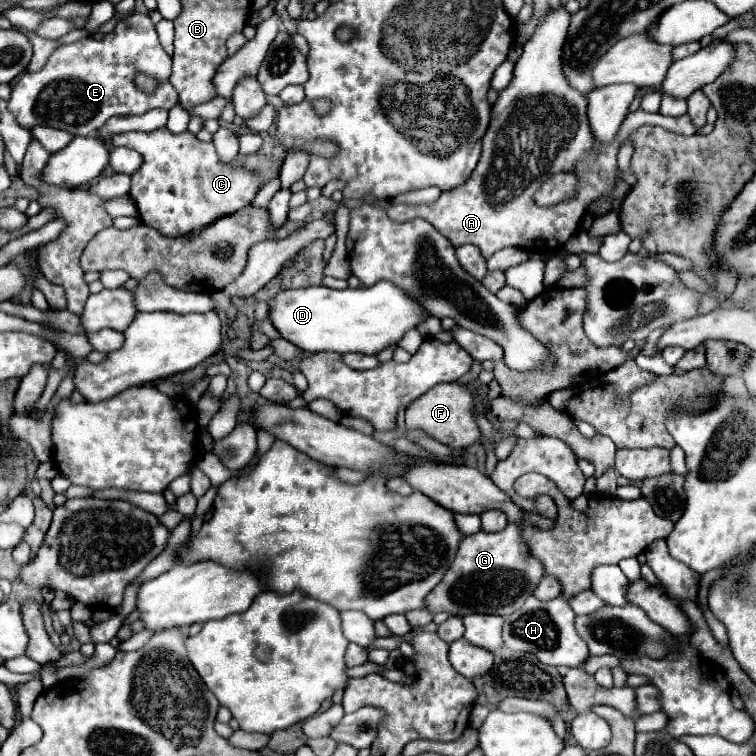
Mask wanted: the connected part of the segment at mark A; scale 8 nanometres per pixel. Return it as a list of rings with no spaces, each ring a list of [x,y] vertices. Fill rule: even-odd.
[[[564,8],[554,10],[548,16],[544,16],[544,20],[536,26],[534,36],[524,44],[524,52],[518,58],[518,62],[514,64],[514,78],[512,78],[510,86],[498,94],[498,100],[492,106],[490,126],[482,138],[482,156],[480,156],[480,162],[474,168],[472,176],[460,188],[454,188],[452,192],[442,192],[442,196],[434,204],[428,204],[428,206],[392,204],[388,208],[390,220],[408,222],[408,220],[420,216],[420,218],[428,220],[430,224],[434,224],[434,228],[438,232],[442,232],[456,248],[464,246],[464,244],[474,244],[480,248],[484,258],[492,256],[496,250],[506,248],[506,246],[524,248],[528,252],[532,252],[532,250],[544,252],[544,250],[554,250],[554,248],[558,250],[578,230],[580,220],[588,210],[588,204],[594,202],[600,194],[606,194],[612,190],[612,184],[616,180],[618,148],[622,142],[626,142],[630,138],[632,132],[636,132],[644,124],[656,124],[656,126],[662,126],[662,128],[682,134],[682,136],[696,134],[696,126],[692,124],[688,114],[670,118],[670,116],[662,116],[662,114],[648,114],[644,110],[636,110],[626,116],[626,120],[622,122],[618,134],[614,136],[612,142],[600,144],[594,138],[590,122],[588,122],[588,98],[568,84],[568,78],[564,76],[564,70],[562,70],[562,46],[564,46],[566,34],[568,34],[568,24],[570,24],[570,14]],[[560,172],[572,172],[576,176],[576,180],[578,180],[576,192],[574,192],[576,196],[562,200],[554,206],[538,206],[534,202],[536,190],[550,176],[560,174]]]

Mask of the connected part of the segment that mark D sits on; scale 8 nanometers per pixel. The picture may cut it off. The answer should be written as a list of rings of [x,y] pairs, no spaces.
[[[376,282],[370,288],[332,290],[326,286],[308,286],[278,292],[270,302],[268,318],[282,338],[306,352],[362,352],[378,354],[392,342],[400,342],[408,328],[416,328],[426,316],[414,300],[408,300],[392,282]]]

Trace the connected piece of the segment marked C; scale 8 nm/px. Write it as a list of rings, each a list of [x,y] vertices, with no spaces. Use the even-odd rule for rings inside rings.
[[[158,128],[152,132],[124,132],[120,136],[114,136],[114,146],[128,146],[136,150],[142,156],[142,166],[130,174],[132,186],[130,186],[130,198],[136,202],[138,214],[146,226],[156,228],[160,234],[176,238],[182,234],[188,234],[190,230],[196,230],[214,218],[228,216],[244,206],[248,206],[258,188],[262,186],[264,180],[278,176],[280,170],[280,160],[272,156],[262,156],[262,154],[250,154],[250,156],[238,156],[230,164],[220,164],[214,144],[210,142],[200,142],[194,134],[182,132],[174,134],[168,128]]]

